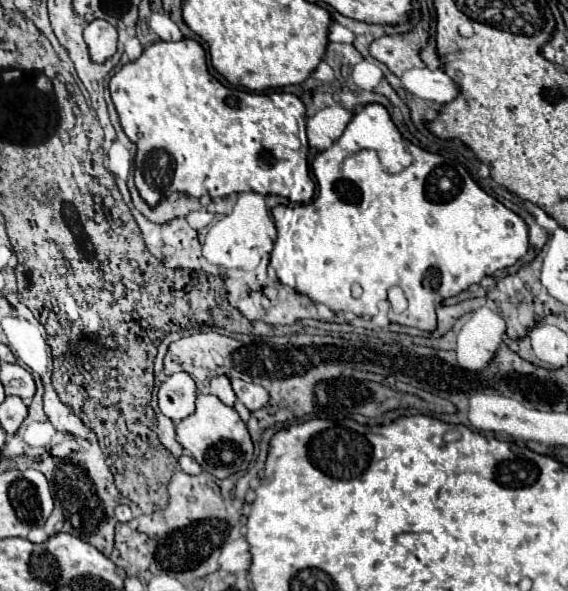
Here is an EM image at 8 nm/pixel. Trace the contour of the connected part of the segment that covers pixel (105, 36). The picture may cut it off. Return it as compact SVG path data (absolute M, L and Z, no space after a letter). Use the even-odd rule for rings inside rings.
M94 19L84 29L84 39L88 43L88 51L94 63L102 63L116 53L116 27L104 19Z

